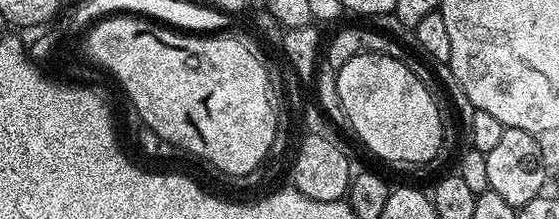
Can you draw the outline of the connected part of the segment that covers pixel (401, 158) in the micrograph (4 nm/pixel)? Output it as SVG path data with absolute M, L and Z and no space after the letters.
M366 52L341 66L334 77L335 88L339 91L339 104L352 130L373 155L383 160L392 160L395 164L427 164L438 154L443 144L443 120L439 117L439 108L430 90L419 81L418 74L410 72L405 65L395 61L392 56Z

